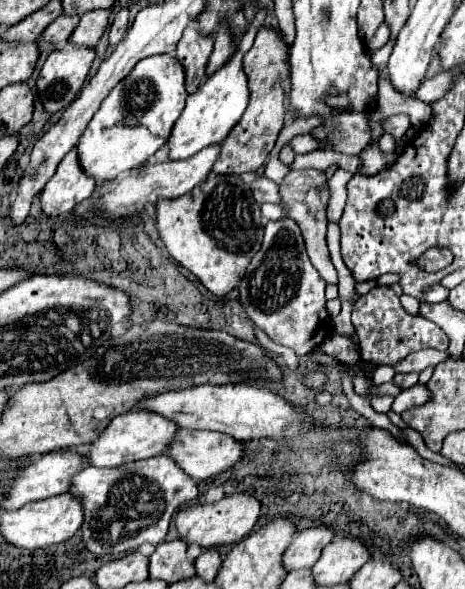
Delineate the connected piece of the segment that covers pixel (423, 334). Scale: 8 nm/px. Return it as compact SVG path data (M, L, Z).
M375 287L367 295L361 295L361 299L353 305L353 325L359 335L361 345L361 357L375 365L395 365L401 359L405 359L411 351L419 349L439 349L445 351L449 345L447 335L431 321L423 319L421 315L413 317L409 315L401 303L399 297L393 293L391 287Z

